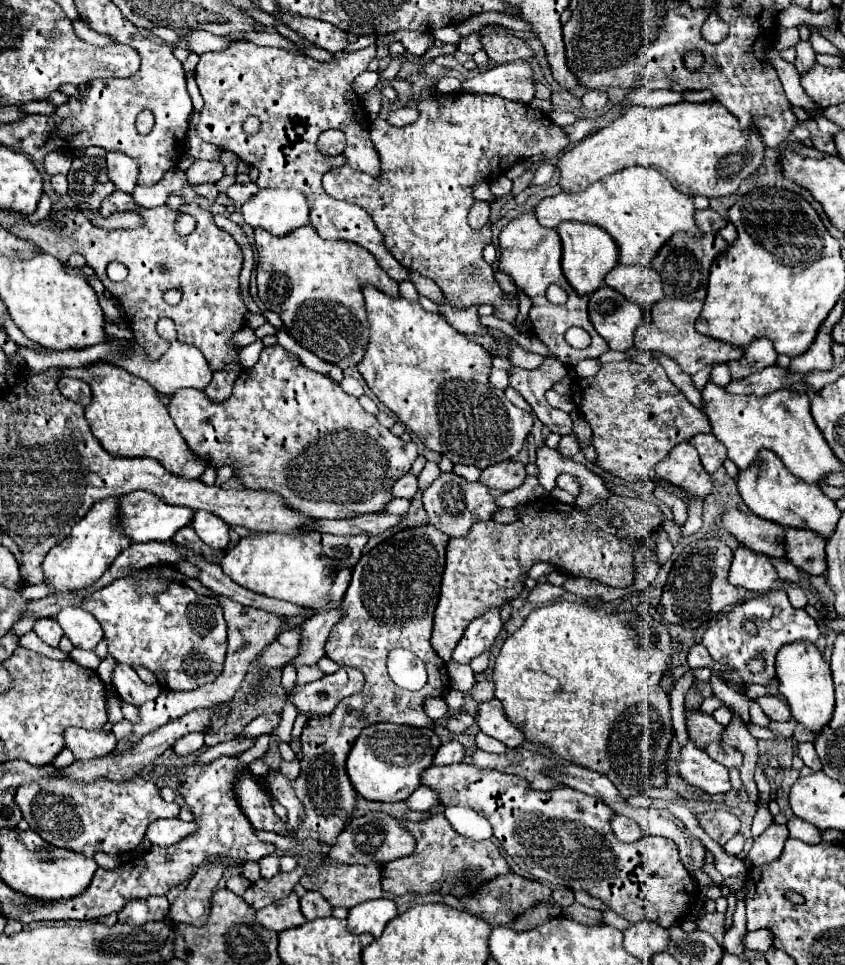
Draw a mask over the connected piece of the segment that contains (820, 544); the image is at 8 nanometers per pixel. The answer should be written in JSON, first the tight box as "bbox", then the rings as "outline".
{"bbox":[784,528,826,574],"outline":[[[788,528],[784,534],[788,560],[808,574],[824,574],[826,564],[826,538],[812,530]]]}

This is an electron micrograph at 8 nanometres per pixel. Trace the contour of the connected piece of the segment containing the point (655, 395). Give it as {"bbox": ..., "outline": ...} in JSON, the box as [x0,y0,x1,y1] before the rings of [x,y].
{"bbox":[572,360,708,482],"outline":[[[634,360],[602,364],[600,372],[592,378],[576,378],[572,382],[572,400],[576,402],[582,416],[592,426],[592,444],[598,450],[598,466],[618,478],[636,482],[640,478],[654,476],[654,466],[660,462],[676,444],[690,440],[698,432],[708,432],[708,418],[700,412],[666,376],[658,362],[638,364]]]}

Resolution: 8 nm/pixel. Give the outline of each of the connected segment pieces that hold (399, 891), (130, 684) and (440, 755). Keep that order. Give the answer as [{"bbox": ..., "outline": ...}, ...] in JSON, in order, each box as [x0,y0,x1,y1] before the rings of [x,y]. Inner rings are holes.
[{"bbox":[382,814,510,898],"outline":[[[434,814],[424,822],[408,822],[402,820],[404,828],[408,828],[416,838],[416,850],[414,854],[406,858],[398,858],[394,862],[388,862],[382,866],[382,888],[386,892],[392,892],[396,896],[402,896],[406,892],[444,892],[452,894],[456,898],[480,888],[484,880],[490,880],[492,876],[510,872],[504,856],[496,848],[492,840],[476,842],[468,836],[458,834],[444,814]]]},{"bbox":[112,664,160,708],"outline":[[[116,664],[114,666],[114,672],[112,672],[112,686],[116,688],[118,696],[128,702],[128,704],[134,704],[136,708],[140,708],[144,702],[148,700],[154,700],[158,694],[160,694],[160,686],[154,684],[154,686],[146,686],[136,670],[128,664]]]},{"bbox":[434,740,466,766],"outline":[[[452,740],[452,742],[442,744],[442,746],[438,748],[436,758],[434,758],[434,764],[436,764],[436,766],[458,764],[458,762],[462,762],[462,760],[464,760],[464,756],[466,756],[466,748],[464,748],[460,742]]]}]

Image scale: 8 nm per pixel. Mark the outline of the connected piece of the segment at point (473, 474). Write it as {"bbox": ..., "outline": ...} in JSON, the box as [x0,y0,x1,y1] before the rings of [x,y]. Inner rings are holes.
{"bbox":[454,464,482,482],"outline":[[[456,464],[456,466],[454,466],[454,472],[456,472],[456,474],[460,474],[460,476],[464,476],[466,480],[470,480],[470,482],[472,482],[472,480],[478,480],[478,478],[480,478],[480,472],[482,472],[482,470],[480,470],[480,468],[474,468],[474,466]]]}

